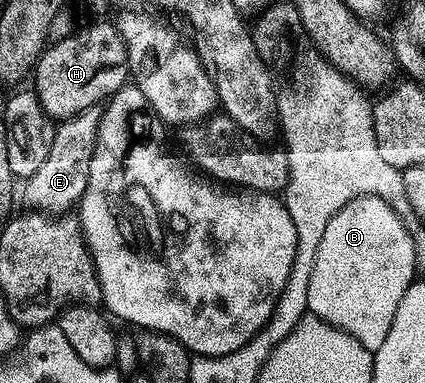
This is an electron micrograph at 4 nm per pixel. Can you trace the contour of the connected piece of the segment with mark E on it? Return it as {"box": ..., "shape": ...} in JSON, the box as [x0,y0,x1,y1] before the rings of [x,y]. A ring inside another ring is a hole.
{"box":[23,107,101,214],"shape":[[[99,107],[87,108],[56,124],[54,142],[50,145],[50,154],[46,154],[46,162],[42,162],[42,166],[38,166],[38,170],[34,170],[34,174],[23,181],[24,200],[29,209],[58,214],[79,205],[88,185],[101,113]]]}

